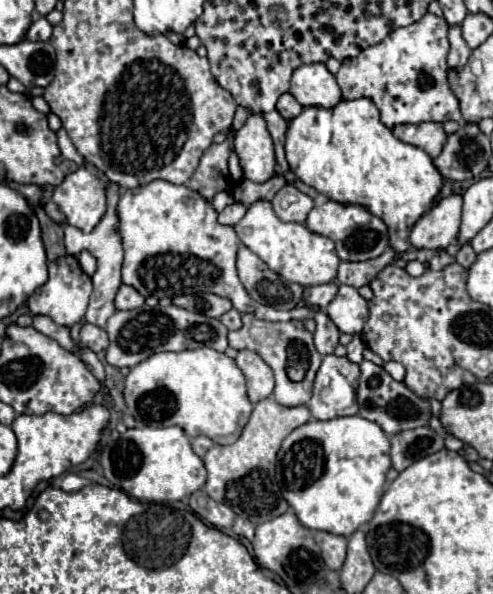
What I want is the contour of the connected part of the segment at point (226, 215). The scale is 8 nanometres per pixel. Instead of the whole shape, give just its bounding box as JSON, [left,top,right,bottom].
[219,204,247,226]

